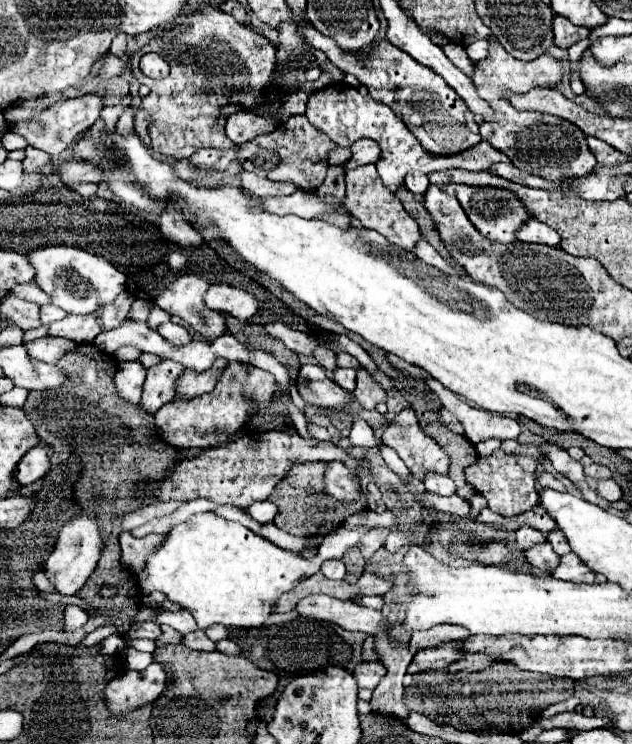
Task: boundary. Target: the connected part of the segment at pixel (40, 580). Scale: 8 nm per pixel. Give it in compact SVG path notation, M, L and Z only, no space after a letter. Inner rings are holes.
M41 570L41 572L37 572L37 574L33 576L33 582L35 582L35 586L37 586L41 592L47 592L47 594L57 592L57 590L53 588L53 584L47 580L47 576L43 574L43 570Z

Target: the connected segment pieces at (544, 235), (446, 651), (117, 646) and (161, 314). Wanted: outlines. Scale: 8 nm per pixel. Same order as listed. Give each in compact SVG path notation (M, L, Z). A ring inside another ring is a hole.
M531 218L527 220L521 230L517 232L517 238L521 242L535 242L535 244L547 244L547 246L557 246L559 248L559 242L561 242L561 236L549 228L547 224Z
M447 642L437 648L427 648L427 650L421 650L415 654L407 672L415 674L415 672L425 672L425 670L447 668L449 664L453 664L453 660L459 660L461 654L465 654L465 652L461 652L457 642Z
M113 634L113 636L109 636L109 638L103 640L103 648L101 648L101 652L103 652L103 654L119 654L123 648L125 648L123 638L117 636L117 634Z
M151 308L151 314L149 314L149 318L147 318L147 324L149 324L151 328L157 328L159 324L163 324L163 322L167 322L167 320L171 320L171 316L169 316L165 310L161 310L161 308Z

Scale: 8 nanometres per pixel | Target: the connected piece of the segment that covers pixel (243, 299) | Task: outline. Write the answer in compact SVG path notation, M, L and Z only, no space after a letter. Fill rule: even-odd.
M213 284L205 294L205 304L213 310L235 316L237 320L249 320L259 310L259 302L253 294L231 284Z

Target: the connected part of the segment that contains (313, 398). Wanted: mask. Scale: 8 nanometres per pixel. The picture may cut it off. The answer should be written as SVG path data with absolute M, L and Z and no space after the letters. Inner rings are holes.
M305 364L301 368L301 400L305 406L319 406L319 408L333 408L343 410L351 402L355 402L353 394L345 392L335 384L331 378L327 378L325 370L319 364Z

